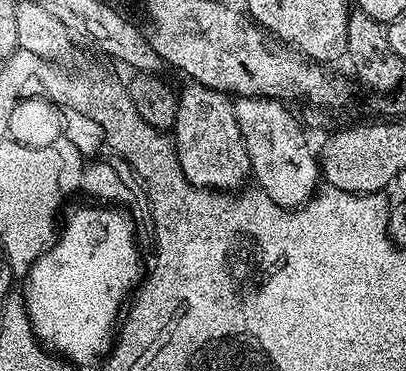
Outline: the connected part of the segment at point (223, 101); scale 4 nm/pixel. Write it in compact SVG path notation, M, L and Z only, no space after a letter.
M196 81L186 85L177 95L173 126L173 142L181 169L187 181L196 187L230 192L240 186L238 183L243 178L248 178L251 169L245 141L234 117L234 102L224 92Z

